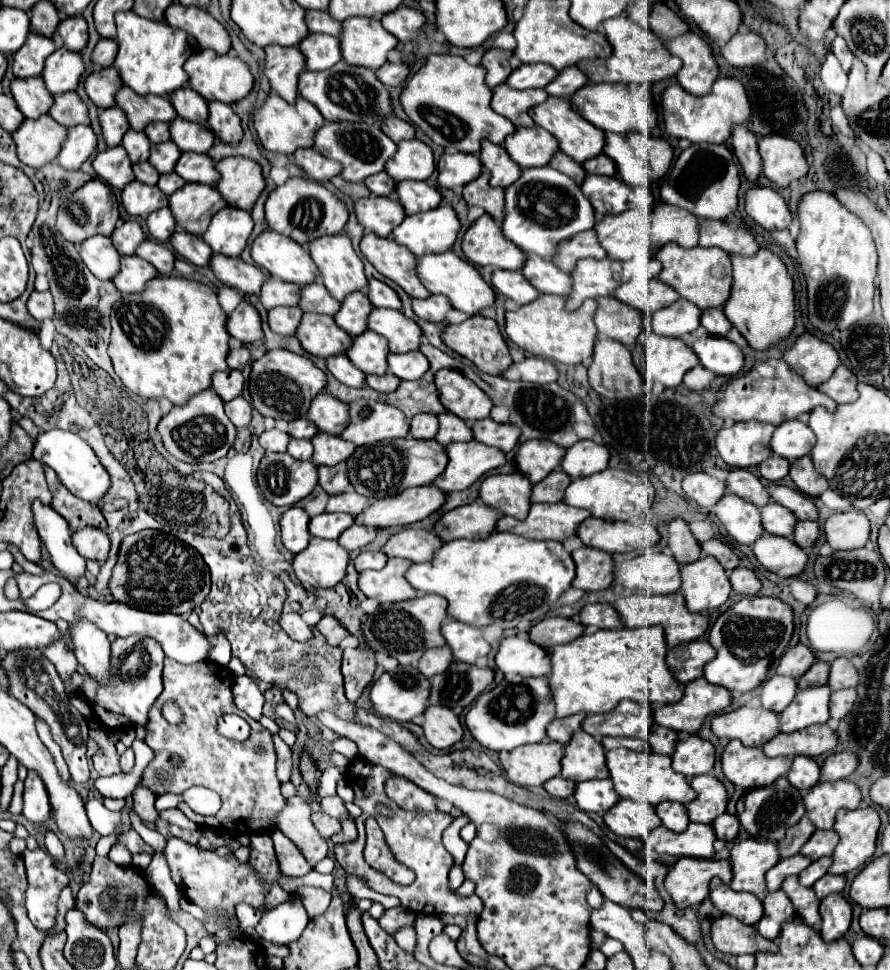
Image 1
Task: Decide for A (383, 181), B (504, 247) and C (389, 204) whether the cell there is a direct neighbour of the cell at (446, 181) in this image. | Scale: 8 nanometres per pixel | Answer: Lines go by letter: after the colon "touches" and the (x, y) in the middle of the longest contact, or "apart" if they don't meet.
A: apart
B: apart
C: apart

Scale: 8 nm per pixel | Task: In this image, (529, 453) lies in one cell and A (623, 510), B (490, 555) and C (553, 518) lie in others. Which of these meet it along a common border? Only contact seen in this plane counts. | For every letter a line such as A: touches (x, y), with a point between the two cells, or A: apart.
A: apart
B: apart
C: apart

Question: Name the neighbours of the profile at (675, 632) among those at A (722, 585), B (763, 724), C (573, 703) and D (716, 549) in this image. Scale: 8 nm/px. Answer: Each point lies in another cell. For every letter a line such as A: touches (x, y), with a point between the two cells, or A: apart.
A: touches (686, 607)
B: apart
C: touches (663, 633)
D: apart

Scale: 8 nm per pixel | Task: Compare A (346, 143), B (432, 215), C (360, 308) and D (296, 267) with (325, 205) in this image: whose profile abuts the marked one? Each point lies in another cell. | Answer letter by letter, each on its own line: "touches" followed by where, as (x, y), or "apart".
A: apart
B: apart
C: apart
D: touches (287, 236)

